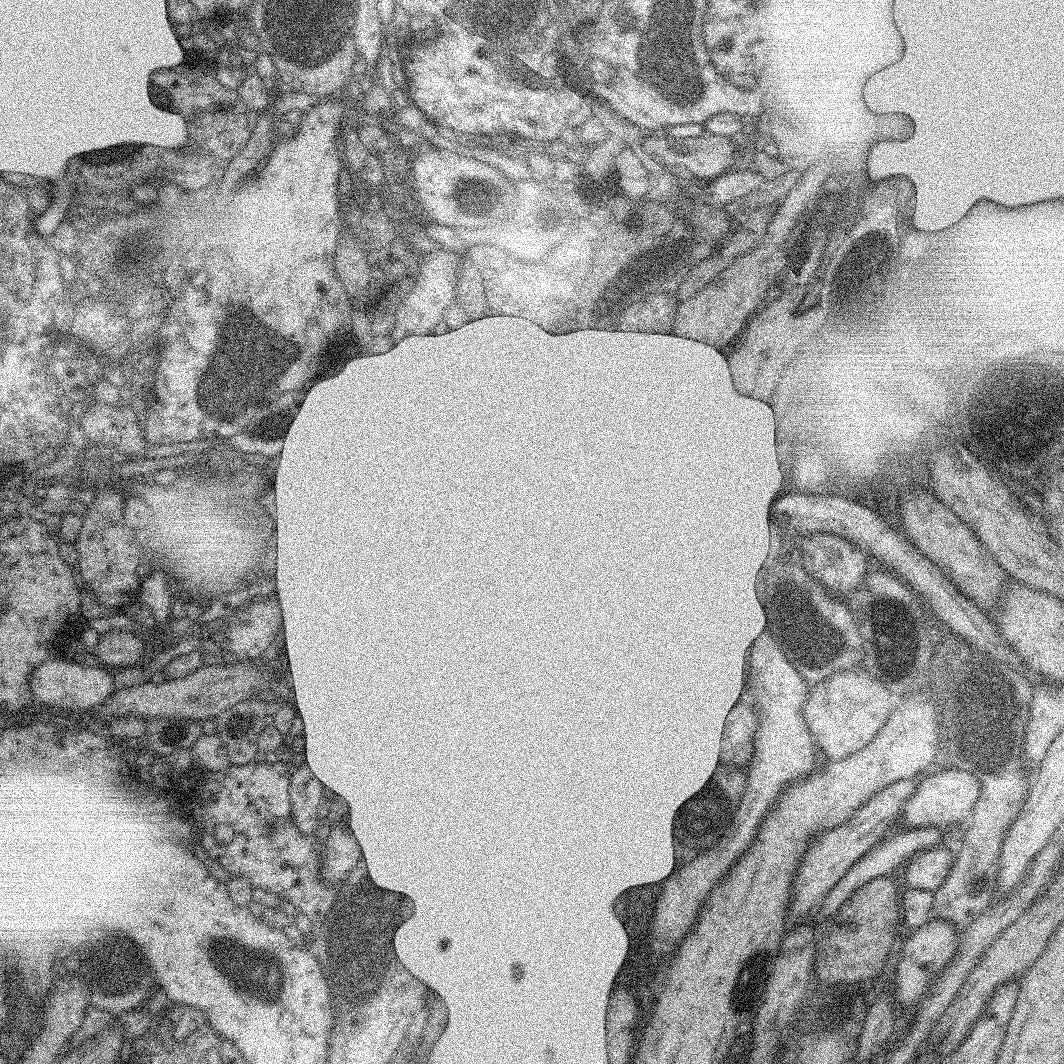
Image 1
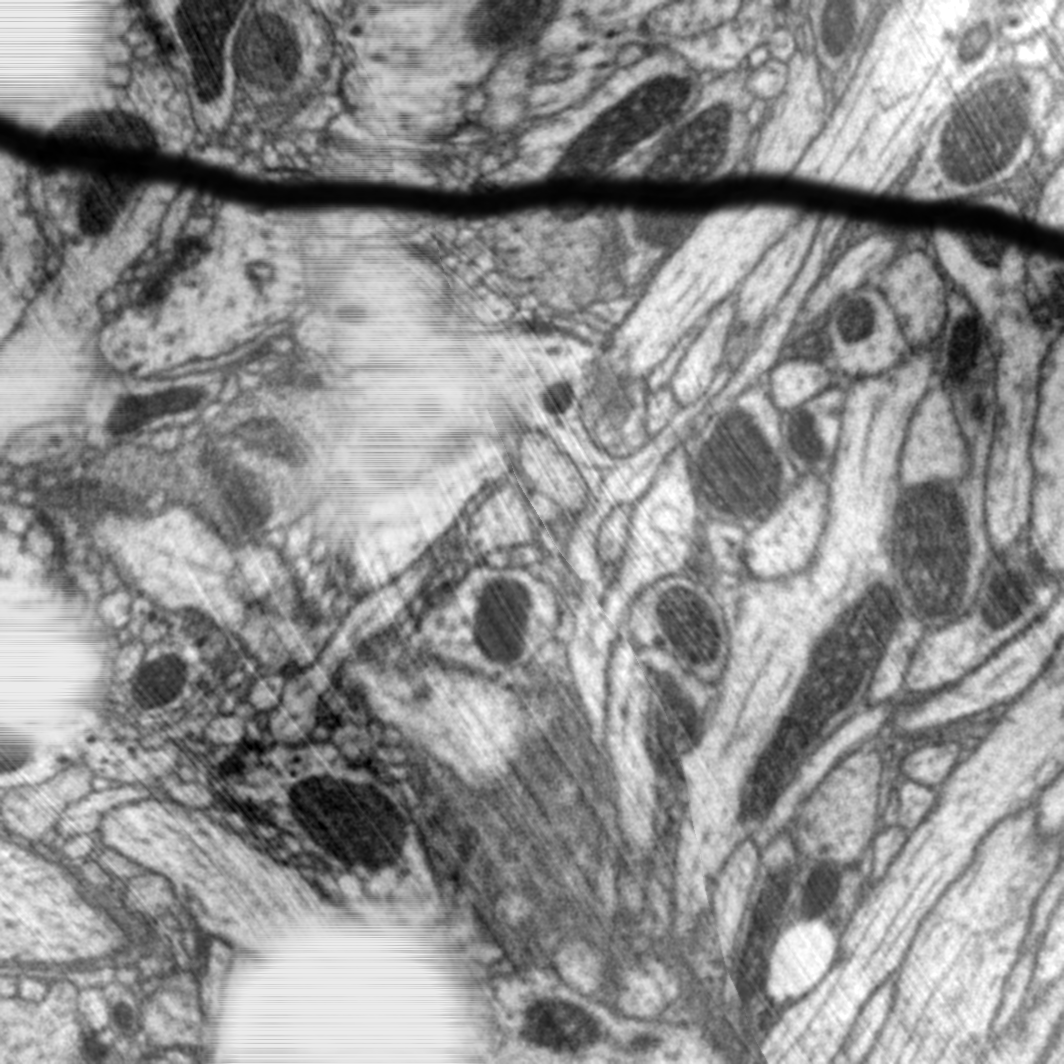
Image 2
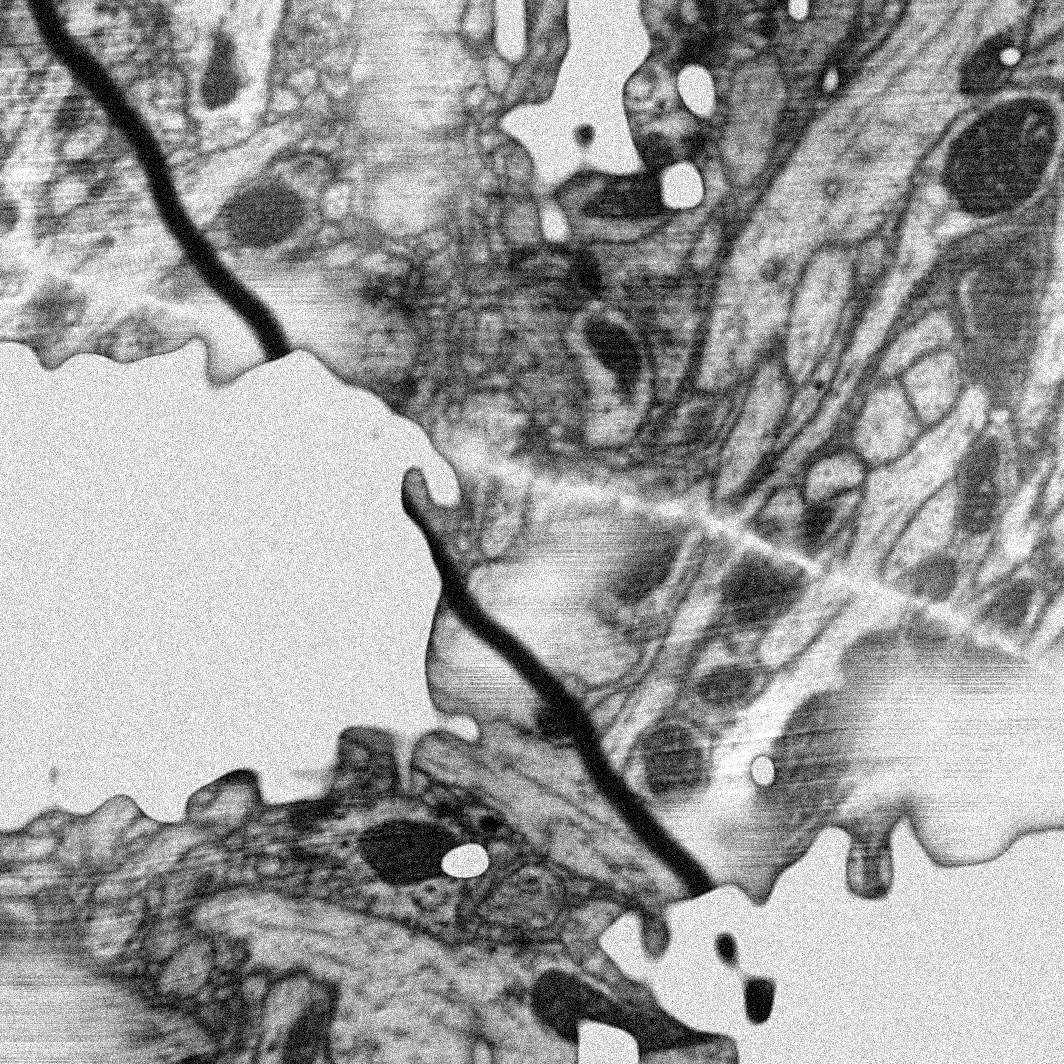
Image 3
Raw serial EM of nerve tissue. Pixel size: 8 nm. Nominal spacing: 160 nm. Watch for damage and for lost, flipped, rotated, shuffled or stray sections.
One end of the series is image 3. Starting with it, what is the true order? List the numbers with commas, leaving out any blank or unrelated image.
3, 2, 1

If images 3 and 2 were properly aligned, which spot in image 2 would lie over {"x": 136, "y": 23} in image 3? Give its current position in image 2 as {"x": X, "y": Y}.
{"x": 129, "y": 13}

